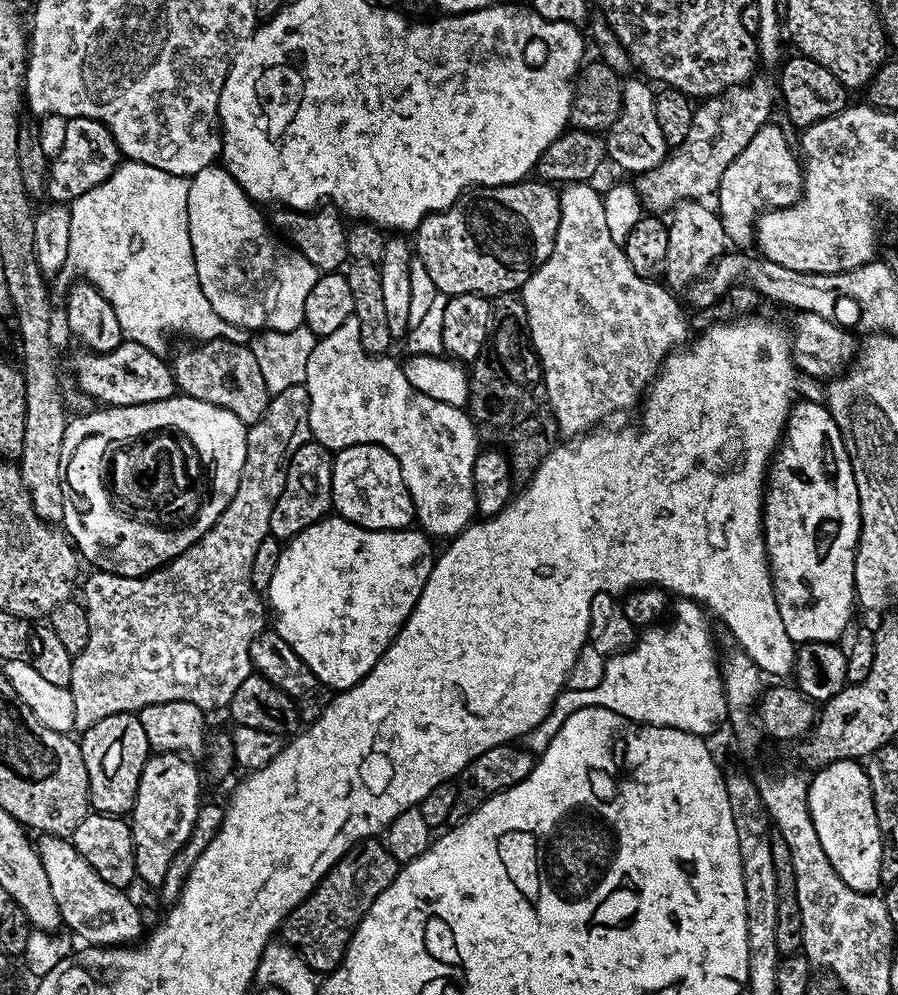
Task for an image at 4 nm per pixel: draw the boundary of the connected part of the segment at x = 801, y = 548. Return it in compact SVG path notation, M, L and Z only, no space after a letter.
M812 400L793 403L788 413L788 422L782 437L788 448L781 447L774 456L774 467L766 480L766 495L764 498L764 549L768 552L768 567L772 569L772 589L778 602L778 614L782 614L782 622L786 625L786 634L796 645L808 643L828 643L839 641L839 636L848 628L852 620L852 604L857 603L856 588L854 587L854 562L856 561L856 543L860 541L860 499L858 486L854 482L852 463L844 445L842 434L834 422L831 412L823 403L815 404Z

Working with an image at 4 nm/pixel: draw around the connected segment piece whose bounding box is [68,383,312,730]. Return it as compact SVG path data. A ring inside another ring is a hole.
M303 383L290 386L289 389L273 395L269 399L268 409L262 414L260 421L248 428L246 462L240 471L238 490L234 490L234 498L230 498L230 506L226 506L226 510L222 510L218 522L214 522L214 526L210 526L210 530L206 530L206 534L202 534L202 538L198 538L198 542L194 542L194 546L190 546L182 554L178 554L178 558L174 558L168 564L163 564L161 568L157 568L155 572L149 572L146 576L126 578L113 572L96 570L91 573L93 576L85 584L83 581L82 603L90 618L90 638L86 642L86 650L79 652L73 659L70 686L68 687L68 691L74 698L74 722L77 729L83 730L94 726L94 722L102 722L102 718L110 718L119 712L139 713L140 709L150 706L154 702L181 700L182 702L194 702L194 706L205 710L227 709L230 698L234 698L234 690L238 690L238 686L242 686L242 682L246 682L246 678L253 675L250 642L254 642L256 635L265 631L266 628L266 624L264 624L266 604L261 593L252 585L254 554L258 551L258 545L270 534L268 531L270 514L274 510L274 502L278 502L278 494L282 494L282 486L286 482L290 458L294 458L294 450L298 450L298 446L309 443L311 434L308 421L308 392L304 389Z

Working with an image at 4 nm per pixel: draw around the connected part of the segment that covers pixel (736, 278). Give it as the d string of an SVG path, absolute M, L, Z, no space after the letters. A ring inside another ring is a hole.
M725 251L724 255L716 260L707 273L686 287L684 295L686 295L687 300L692 305L707 311L717 304L733 285L745 280L745 283L755 289L763 299L770 298L780 304L796 308L797 311L810 312L818 314L819 317L830 318L833 315L832 307L837 304L838 300L848 300L852 294L852 292L848 292L848 288L844 288L844 280L852 280L852 276L856 276L856 268L838 274L820 275L813 272L787 270L786 266L770 262L769 259L759 255L753 254L752 256L744 252L747 251ZM820 280L840 280L840 284L836 284L836 288L824 288L824 284L820 284Z

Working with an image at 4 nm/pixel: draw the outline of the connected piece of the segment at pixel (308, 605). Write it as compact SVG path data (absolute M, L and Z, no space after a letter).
M332 514L306 526L306 530L281 547L278 566L274 566L274 578L270 578L270 586L266 590L271 615L272 612L276 615L274 630L290 642L294 654L310 666L323 687L343 690L366 678L416 609L418 598L430 578L434 551L433 541L423 531L412 531L378 532L359 528L357 524Z

